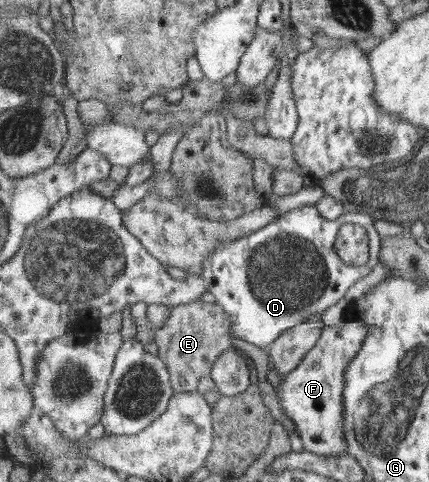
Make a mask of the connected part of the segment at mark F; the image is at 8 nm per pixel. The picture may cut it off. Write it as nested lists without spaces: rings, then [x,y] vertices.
[[[353,320],[324,327],[322,332],[315,349],[305,356],[305,360],[293,372],[282,376],[275,390],[286,416],[296,424],[305,450],[325,456],[341,456],[349,450],[343,424],[346,412],[346,372],[357,359],[370,332],[369,326],[365,328],[363,322]]]

